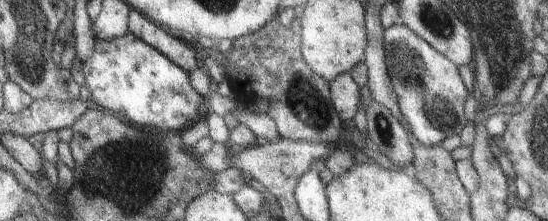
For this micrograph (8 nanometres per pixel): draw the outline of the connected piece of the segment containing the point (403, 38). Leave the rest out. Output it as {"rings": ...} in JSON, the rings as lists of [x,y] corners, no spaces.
{"rings":[[[401,22],[384,29],[383,41],[387,71],[393,91],[397,93],[399,111],[413,138],[431,147],[460,134],[469,125],[463,112],[469,92],[461,80],[459,68]]]}

